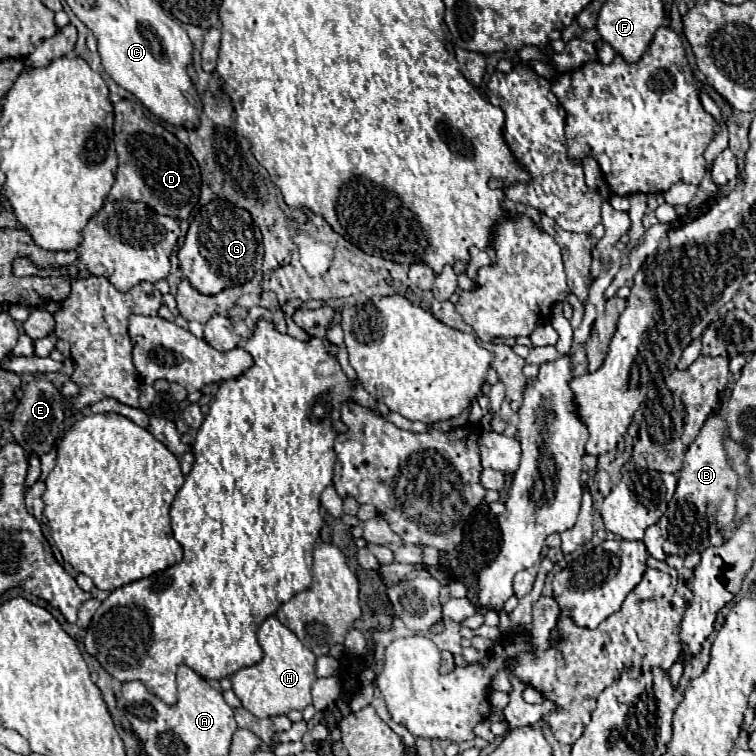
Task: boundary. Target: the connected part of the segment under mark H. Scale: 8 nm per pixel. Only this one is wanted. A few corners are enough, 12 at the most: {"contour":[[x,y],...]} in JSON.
{"contour":[[276,616],[260,624],[258,664],[230,676],[256,718],[304,710],[316,654]]}

